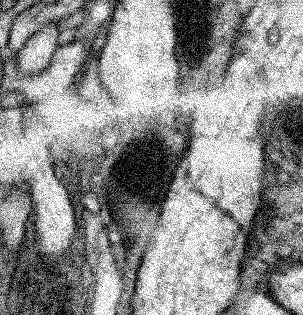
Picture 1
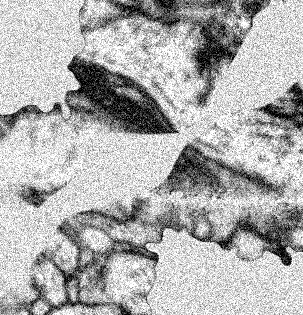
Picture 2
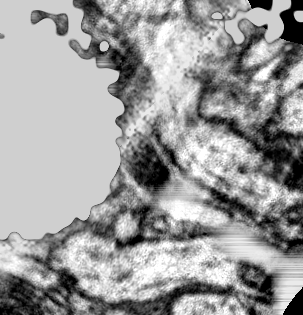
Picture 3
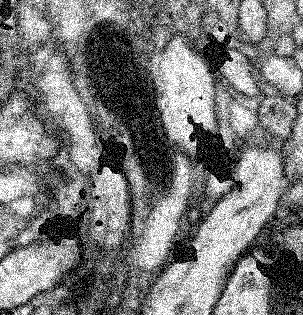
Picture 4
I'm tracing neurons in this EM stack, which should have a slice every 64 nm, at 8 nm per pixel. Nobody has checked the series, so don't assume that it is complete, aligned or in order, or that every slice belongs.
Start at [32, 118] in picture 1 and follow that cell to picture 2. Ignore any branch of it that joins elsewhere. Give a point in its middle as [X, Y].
[137, 285]

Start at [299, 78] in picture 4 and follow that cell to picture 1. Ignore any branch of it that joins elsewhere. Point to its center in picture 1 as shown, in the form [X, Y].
[37, 50]

